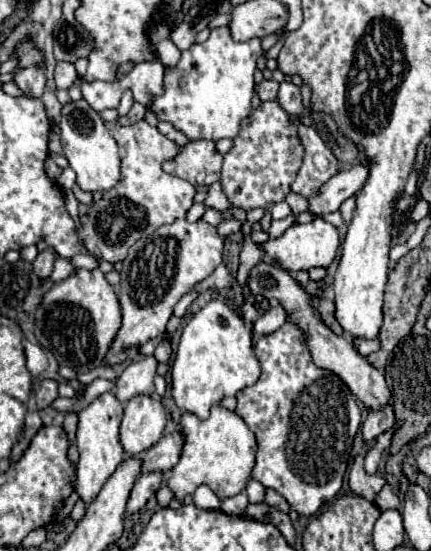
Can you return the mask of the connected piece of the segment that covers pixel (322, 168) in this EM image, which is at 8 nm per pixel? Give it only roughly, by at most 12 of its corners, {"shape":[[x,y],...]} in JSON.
{"shape":[[299,125],[305,159],[291,189],[311,197],[337,173],[315,129]]}

